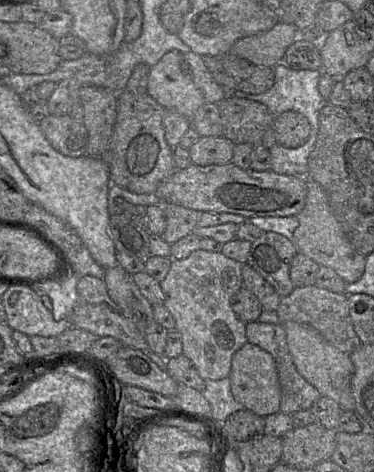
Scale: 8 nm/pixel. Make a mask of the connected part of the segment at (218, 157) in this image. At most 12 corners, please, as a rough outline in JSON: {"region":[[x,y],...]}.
{"region":[[200,137],[189,148],[197,166],[231,163],[227,138]]}

